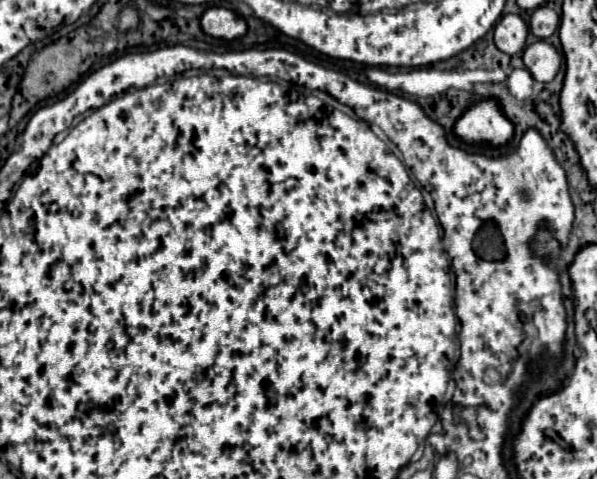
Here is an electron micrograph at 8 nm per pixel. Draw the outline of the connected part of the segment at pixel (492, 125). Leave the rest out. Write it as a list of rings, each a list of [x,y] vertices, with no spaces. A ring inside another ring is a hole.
[[[485,99],[463,113],[455,123],[455,135],[467,143],[503,145],[511,141],[513,127],[503,111],[499,111],[499,103],[495,103],[495,99]]]

